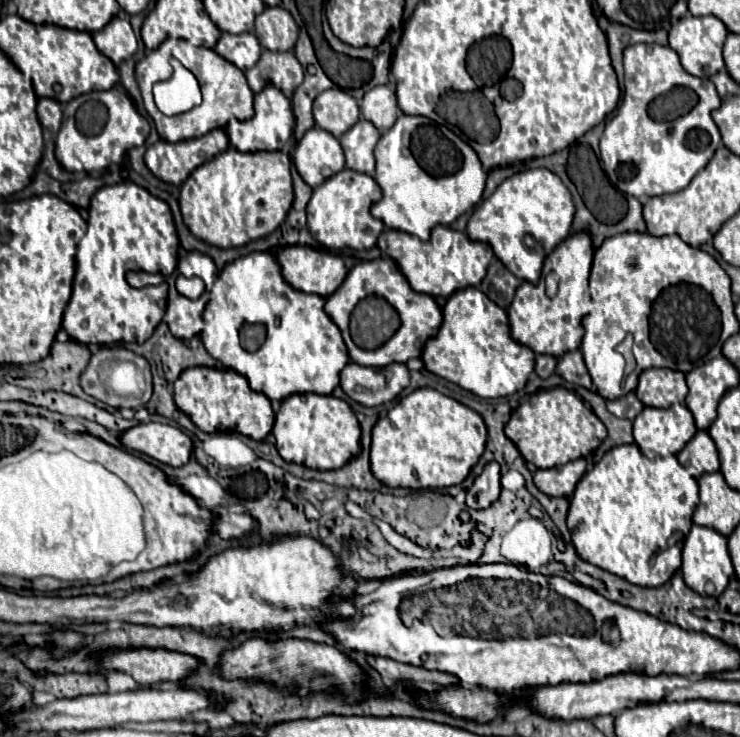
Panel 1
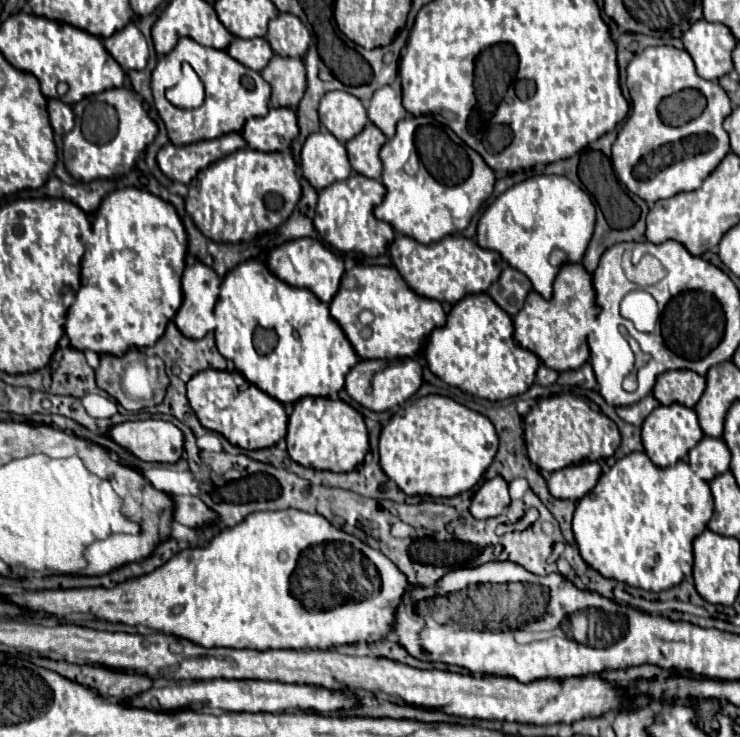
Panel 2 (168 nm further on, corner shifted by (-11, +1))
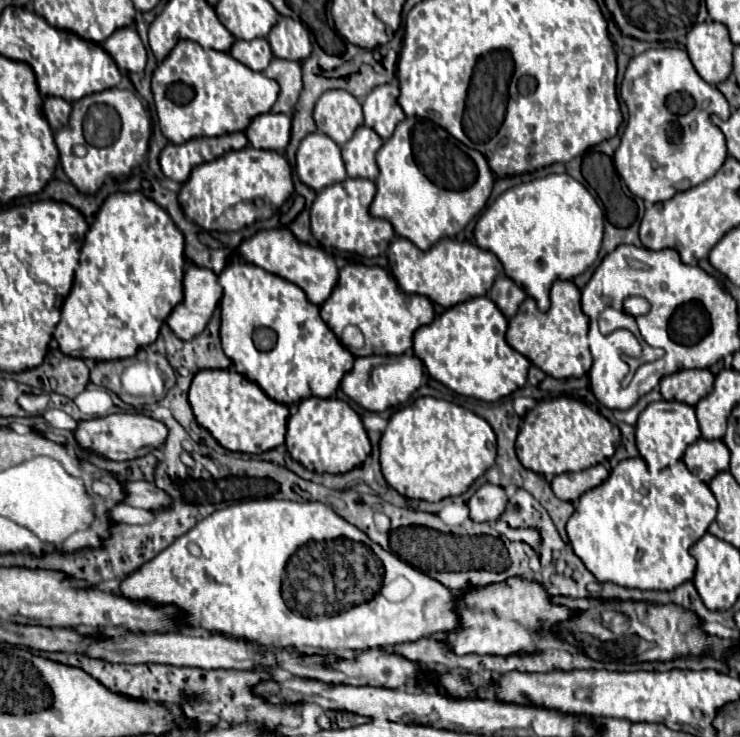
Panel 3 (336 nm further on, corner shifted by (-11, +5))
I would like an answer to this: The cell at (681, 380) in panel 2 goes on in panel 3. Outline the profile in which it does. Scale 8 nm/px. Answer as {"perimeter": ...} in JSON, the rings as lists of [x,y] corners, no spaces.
{"perimeter":[[[682,369],[660,381],[660,393],[666,401],[696,405],[712,391],[714,375],[708,369]]]}

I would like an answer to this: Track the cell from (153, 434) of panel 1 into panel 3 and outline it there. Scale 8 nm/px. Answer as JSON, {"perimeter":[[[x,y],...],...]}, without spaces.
{"perimeter":[[[114,413],[114,415],[90,419],[90,421],[80,421],[74,435],[82,447],[96,451],[100,457],[106,457],[112,461],[130,461],[130,459],[146,457],[154,449],[162,447],[168,437],[168,427],[162,421],[156,421],[148,415]]]}

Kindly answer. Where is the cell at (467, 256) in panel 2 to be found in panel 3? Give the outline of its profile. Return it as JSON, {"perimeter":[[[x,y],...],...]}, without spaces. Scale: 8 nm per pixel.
{"perimeter":[[[396,237],[388,247],[388,263],[398,287],[404,293],[424,295],[442,307],[452,307],[466,299],[484,295],[492,287],[494,279],[502,273],[502,263],[494,253],[480,249],[470,241],[456,239],[442,239],[432,249],[420,251],[412,241]]]}

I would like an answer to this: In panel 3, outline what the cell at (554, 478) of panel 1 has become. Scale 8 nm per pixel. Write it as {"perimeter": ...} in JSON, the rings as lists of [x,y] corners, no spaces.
{"perimeter":[[[594,465],[576,473],[562,473],[552,479],[552,491],[558,499],[576,501],[586,491],[594,489],[608,477],[608,469],[604,465]]]}

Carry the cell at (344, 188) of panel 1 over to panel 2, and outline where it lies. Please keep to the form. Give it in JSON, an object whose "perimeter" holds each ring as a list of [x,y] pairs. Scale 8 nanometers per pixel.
{"perimeter":[[[350,175],[346,181],[336,181],[330,187],[320,191],[318,205],[316,205],[316,215],[314,215],[314,227],[320,233],[320,237],[334,249],[348,253],[348,251],[358,251],[368,257],[378,257],[382,255],[388,245],[394,239],[394,229],[378,221],[374,217],[374,207],[382,201],[384,197],[384,185],[376,179],[368,179],[364,175]]]}

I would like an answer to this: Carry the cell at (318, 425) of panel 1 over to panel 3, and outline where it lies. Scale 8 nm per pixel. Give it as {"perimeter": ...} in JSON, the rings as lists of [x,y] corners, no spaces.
{"perimeter":[[[308,397],[298,403],[296,413],[288,419],[286,447],[290,455],[316,473],[346,473],[370,455],[370,441],[358,413],[342,399]]]}

